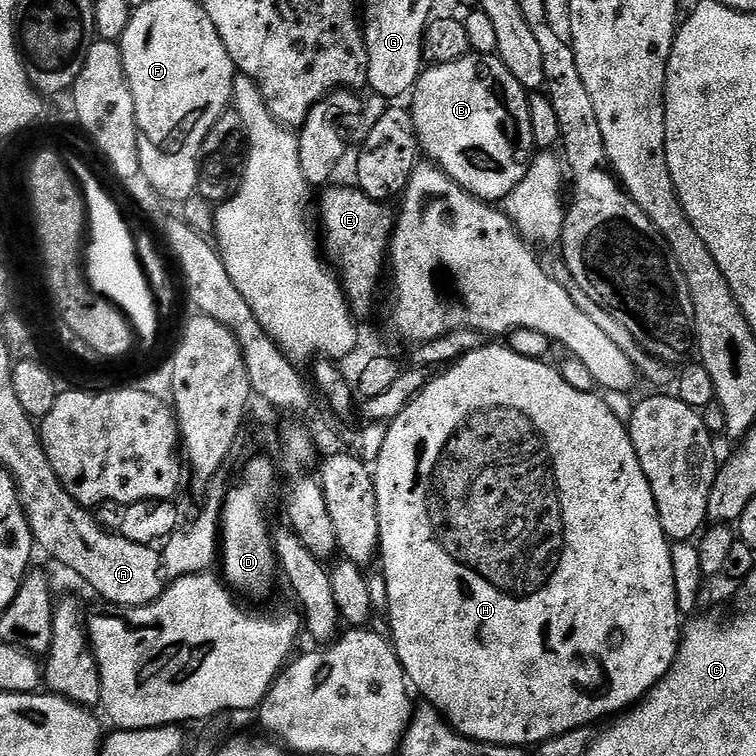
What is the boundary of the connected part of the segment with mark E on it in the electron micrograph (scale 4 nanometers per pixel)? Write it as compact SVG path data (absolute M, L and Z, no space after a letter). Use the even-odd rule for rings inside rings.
M329 187L324 197L320 200L320 224L324 227L322 232L322 252L327 263L334 266L338 273L338 279L344 286L344 294L348 298L348 304L352 307L357 317L363 318L372 308L376 300L376 291L380 288L380 275L385 275L386 261L388 258L388 242L392 239L392 225L394 212L387 203L372 200L370 197L355 187L332 188Z

